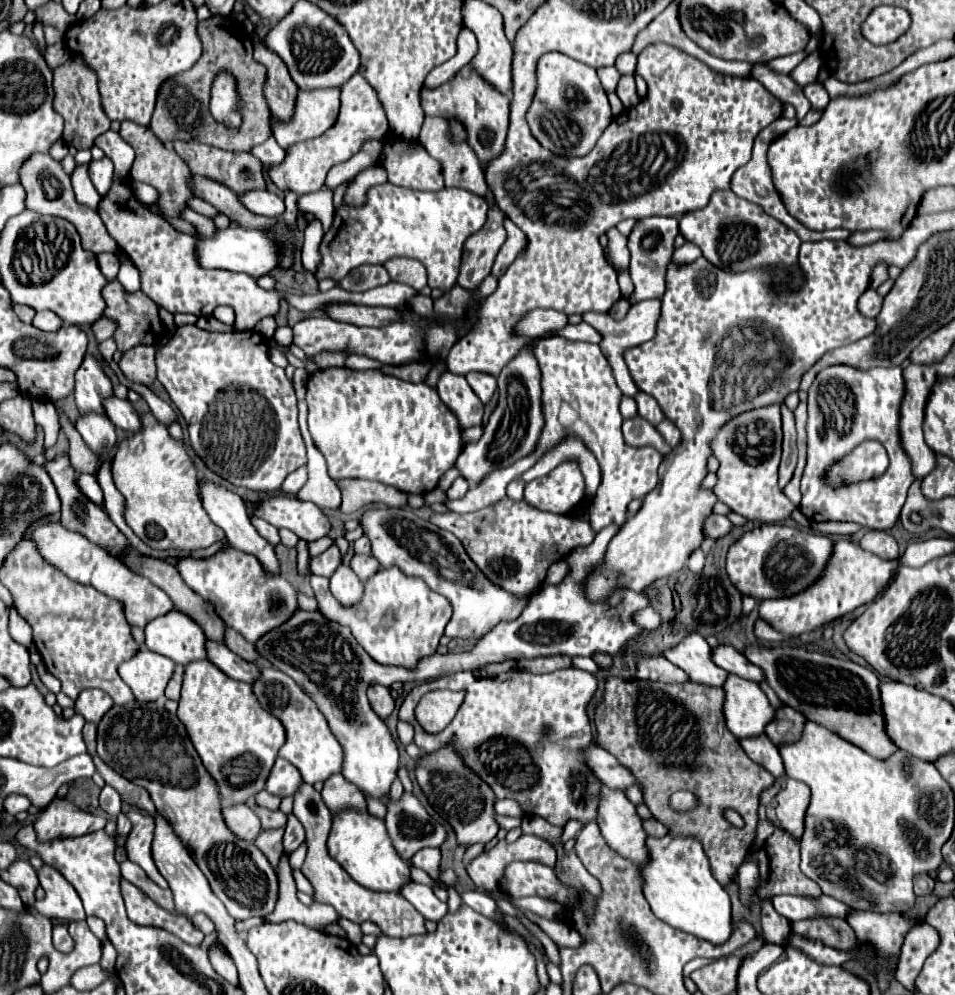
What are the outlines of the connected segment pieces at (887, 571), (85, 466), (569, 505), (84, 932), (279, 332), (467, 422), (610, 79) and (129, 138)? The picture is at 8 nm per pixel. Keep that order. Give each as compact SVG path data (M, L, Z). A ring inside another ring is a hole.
M836 540L832 556L826 568L822 570L822 576L812 586L798 592L796 596L760 602L760 618L784 634L798 636L810 632L822 624L836 620L838 616L852 612L862 604L872 602L890 582L894 570L898 569L897 566L899 567L898 559L882 560L876 554L862 550L858 544L850 540Z
M60 414L60 426L62 432L68 436L70 440L70 464L76 472L94 472L98 468L98 456L84 444L84 440L76 434L76 428L72 426L72 422L68 422L68 418L64 414Z
M564 462L564 466L558 466L552 474L526 484L524 500L544 512L576 516L574 510L588 502L584 476L576 462Z
M84 920L70 922L68 930L76 946L70 954L62 954L62 956L68 956L68 960L72 960L72 968L84 968L90 964L98 964L102 956L102 946L100 946L100 940L90 932L88 924Z
M288 325L277 327L273 339L282 346L291 345L293 343L292 328Z
M444 372L438 382L438 396L448 406L452 414L456 414L458 424L462 428L482 424L484 406L468 386L466 378L460 374Z
M604 66L604 68L598 68L598 78L600 78L604 90L614 92L616 82L618 82L618 78L620 78L620 72L618 72L614 66Z
M122 122L120 134L136 150L136 158L134 158L132 168L130 168L130 176L138 182L154 186L160 192L160 200L158 200L160 208L168 216L178 216L178 212L182 208L186 208L186 200L192 196L192 192L188 188L190 170L188 170L186 162L174 150L166 150L162 146L162 142L146 126L136 126L134 122Z

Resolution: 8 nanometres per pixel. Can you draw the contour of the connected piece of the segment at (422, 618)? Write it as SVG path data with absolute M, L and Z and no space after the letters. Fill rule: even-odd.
M398 566L380 568L372 578L368 578L362 600L352 606L342 606L334 596L330 596L328 578L312 574L310 582L320 614L332 622L348 626L368 656L384 666L402 666L406 670L414 670L422 658L436 654L438 642L444 636L444 628L452 618L452 604L448 598L432 592L424 580L406 576Z

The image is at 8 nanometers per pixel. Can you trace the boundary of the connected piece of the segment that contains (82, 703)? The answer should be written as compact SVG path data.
M84 690L80 692L80 696L74 702L74 710L76 714L82 714L86 718L86 722L94 722L98 724L100 718L112 708L112 698L108 698L108 694L104 694L102 690Z

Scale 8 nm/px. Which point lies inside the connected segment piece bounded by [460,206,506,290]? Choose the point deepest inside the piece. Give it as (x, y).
(480, 249)

